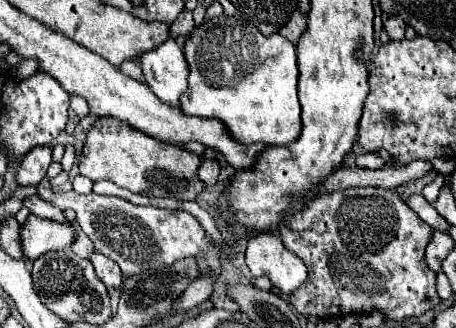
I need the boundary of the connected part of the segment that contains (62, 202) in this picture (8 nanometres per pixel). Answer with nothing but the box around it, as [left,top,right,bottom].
[38,180,222,276]

